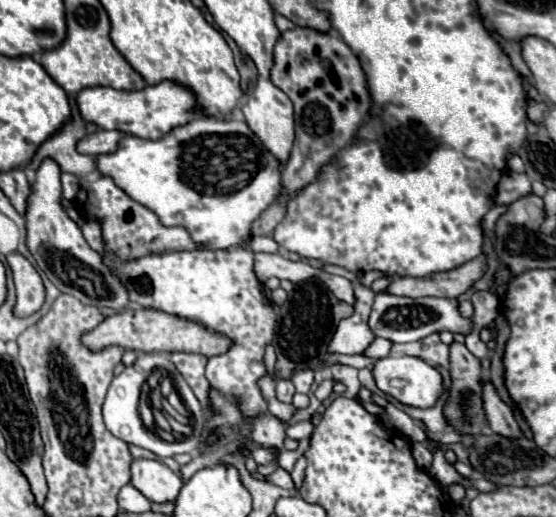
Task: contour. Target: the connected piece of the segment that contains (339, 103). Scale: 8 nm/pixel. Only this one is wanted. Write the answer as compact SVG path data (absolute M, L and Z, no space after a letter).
M295 27L291 31L285 31L275 45L275 63L271 71L271 81L279 89L283 89L295 105L295 143L291 149L291 157L283 169L285 193L251 225L249 237L263 237L273 233L275 225L285 215L285 201L299 187L313 181L313 177L317 177L317 169L325 165L325 161L331 161L333 153L337 153L341 145L349 145L349 141L353 141L353 133L357 133L357 125L361 125L361 121L365 121L365 113L369 113L369 93L365 93L365 73L361 73L361 65L357 57L353 57L353 51L333 31L319 33L305 27Z

